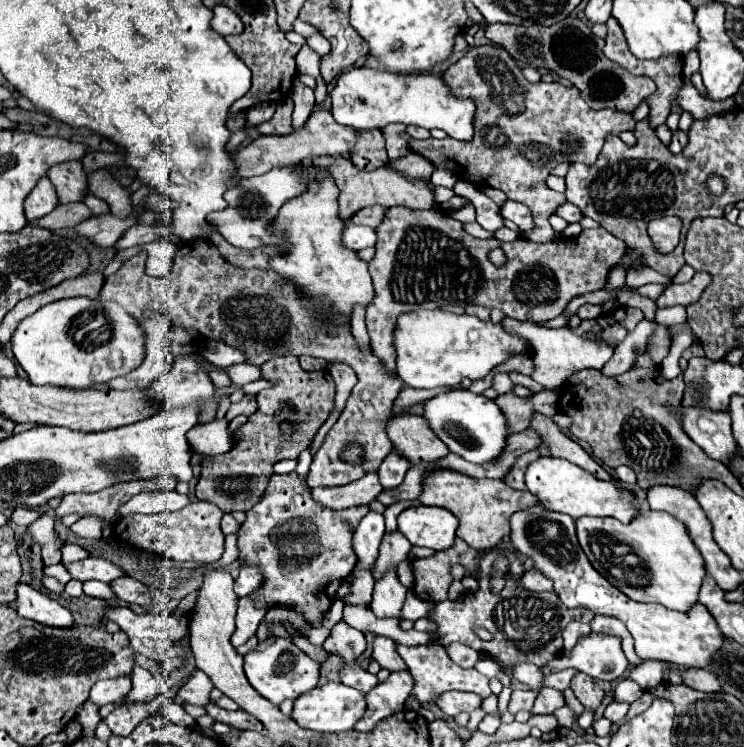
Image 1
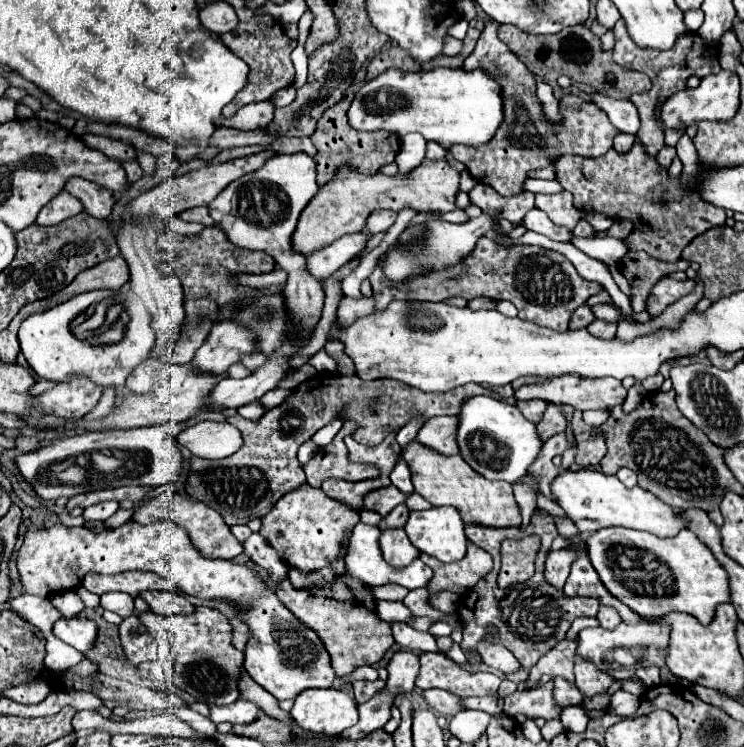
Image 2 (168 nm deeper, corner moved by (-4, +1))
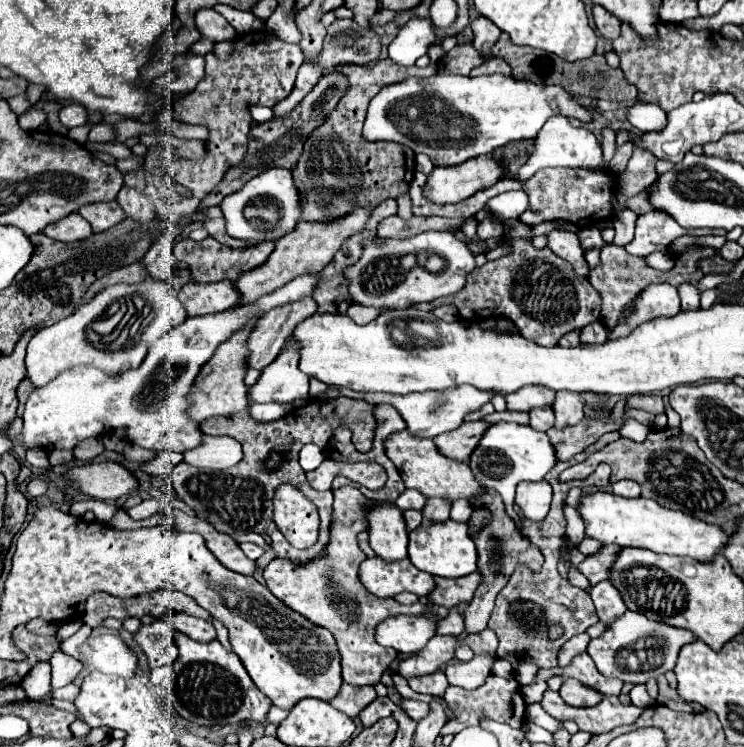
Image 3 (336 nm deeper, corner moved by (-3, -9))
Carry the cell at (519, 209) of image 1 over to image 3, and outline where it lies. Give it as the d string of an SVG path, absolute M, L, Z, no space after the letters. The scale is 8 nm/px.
M550 230L546 234L546 240L548 240L548 248L564 258L566 262L572 264L574 272L580 274L580 276L588 276L588 264L584 260L584 250L580 248L580 242L578 242L578 236L574 232L568 232L568 230Z

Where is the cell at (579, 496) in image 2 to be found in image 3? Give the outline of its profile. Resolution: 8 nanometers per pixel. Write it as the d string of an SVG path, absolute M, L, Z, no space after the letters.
M594 492L582 494L578 502L578 514L584 520L586 536L594 538L602 544L618 544L618 546L634 546L648 548L658 554L672 556L690 556L696 560L712 560L716 552L726 544L728 536L712 524L686 516L678 510L664 508L648 498L624 498L612 492Z

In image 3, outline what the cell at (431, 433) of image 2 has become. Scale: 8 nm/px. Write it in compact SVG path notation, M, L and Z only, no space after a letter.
M480 420L478 422L462 422L460 428L450 430L446 434L438 434L434 438L434 444L446 458L466 462L486 428L488 428L488 424L480 422Z

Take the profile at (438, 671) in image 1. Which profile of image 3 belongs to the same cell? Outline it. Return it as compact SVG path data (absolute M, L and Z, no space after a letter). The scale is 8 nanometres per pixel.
M436 670L434 674L428 674L428 676L410 678L408 684L414 692L420 692L420 694L444 694L444 690L448 688L448 678L444 670Z

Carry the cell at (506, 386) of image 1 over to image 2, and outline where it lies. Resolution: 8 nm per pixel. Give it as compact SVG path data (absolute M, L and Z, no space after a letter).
M563 376L563 378L553 378L541 384L523 384L517 392L515 398L517 400L533 400L533 398L541 398L545 402L551 404L569 404L577 410L607 410L613 406L621 406L623 400L627 396L627 390L623 388L623 384L615 378L595 378L595 380L587 380L587 378L575 378L575 376Z

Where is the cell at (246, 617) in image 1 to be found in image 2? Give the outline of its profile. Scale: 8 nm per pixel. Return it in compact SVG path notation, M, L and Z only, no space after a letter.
M199 606L191 618L163 616L155 612L143 612L139 618L147 626L149 634L157 640L159 658L175 664L175 676L171 678L175 688L191 694L197 702L205 702L207 706L225 706L239 698L243 652L231 646L231 624L221 612Z

